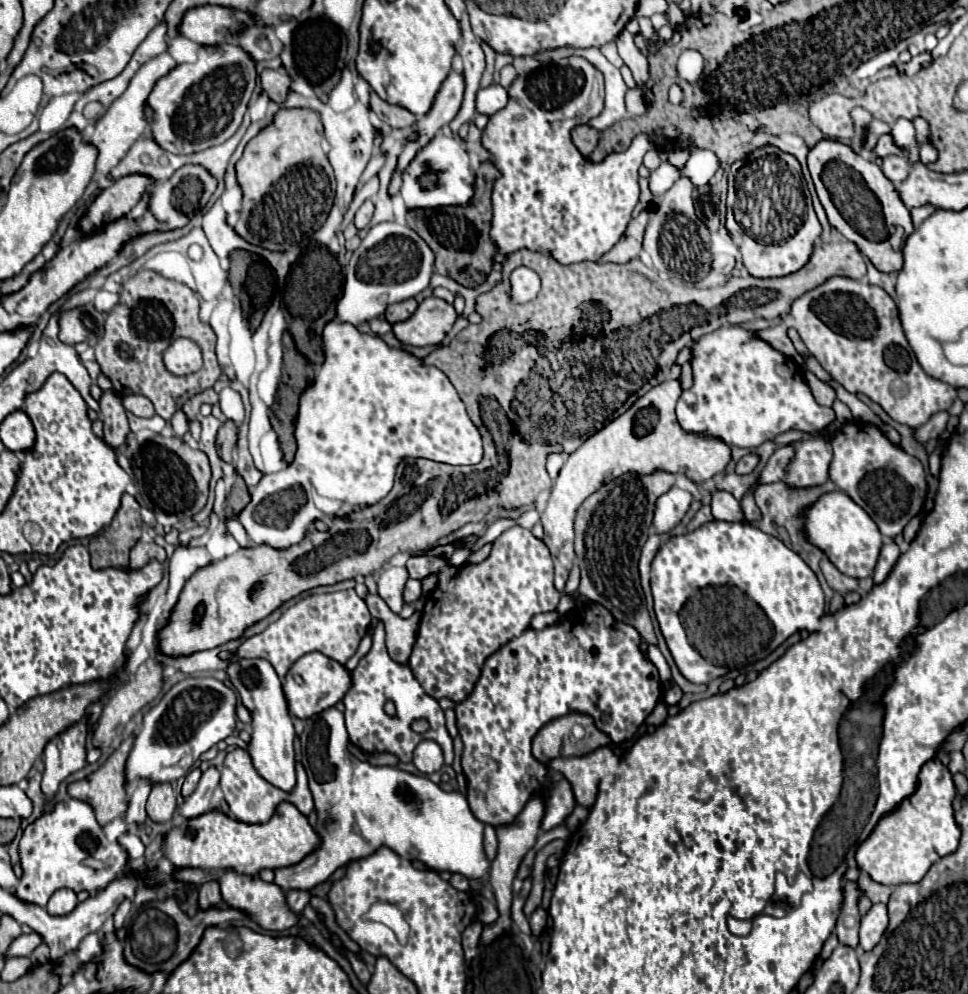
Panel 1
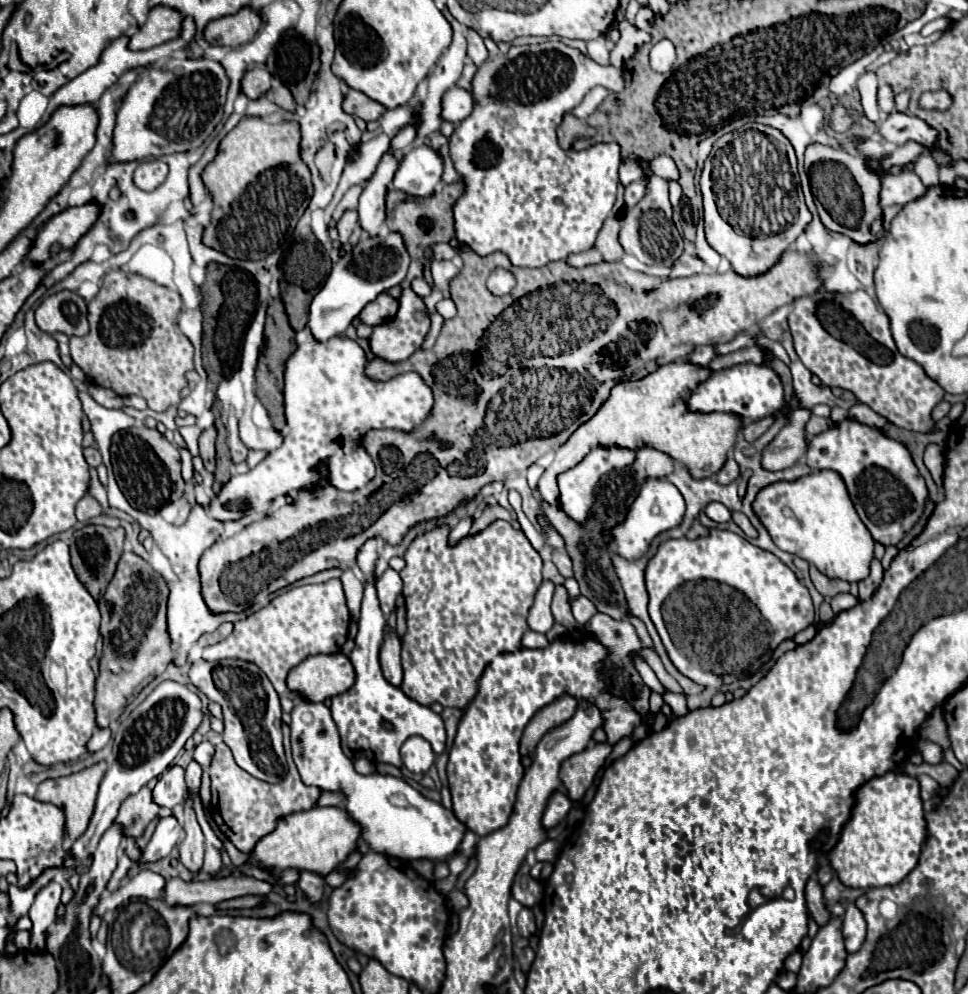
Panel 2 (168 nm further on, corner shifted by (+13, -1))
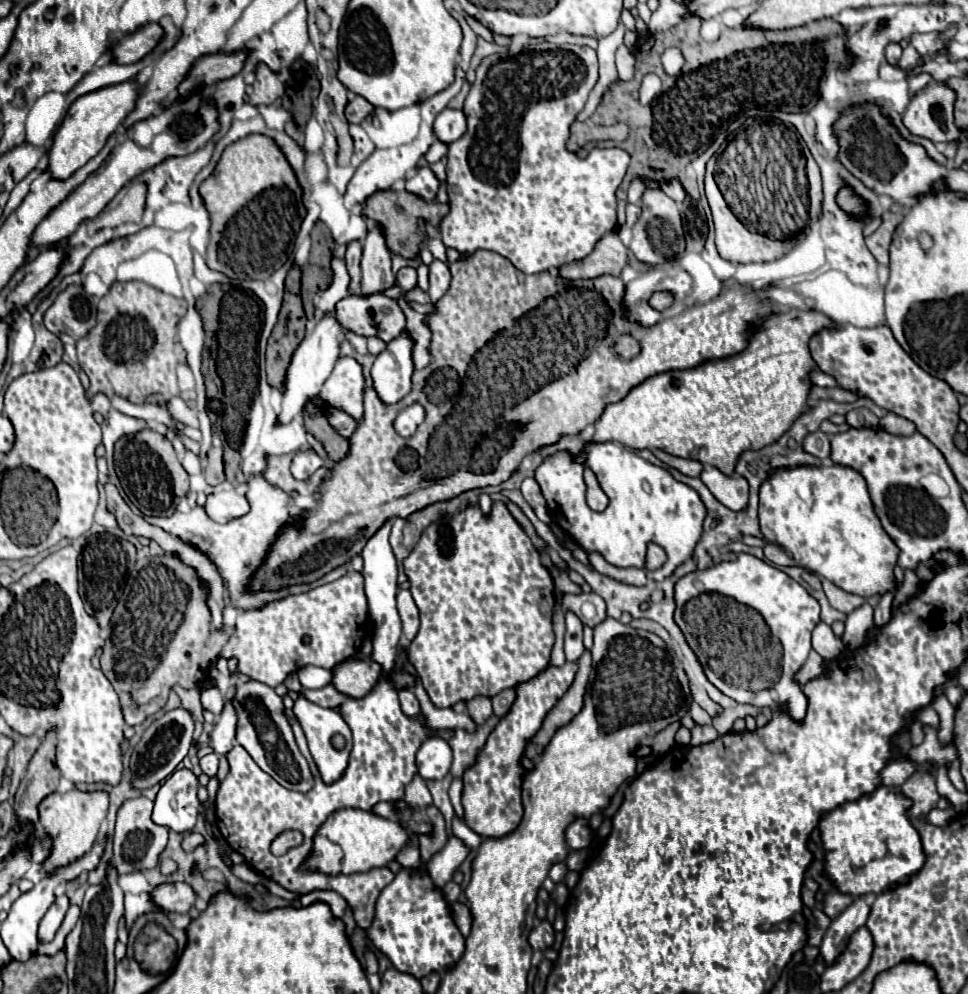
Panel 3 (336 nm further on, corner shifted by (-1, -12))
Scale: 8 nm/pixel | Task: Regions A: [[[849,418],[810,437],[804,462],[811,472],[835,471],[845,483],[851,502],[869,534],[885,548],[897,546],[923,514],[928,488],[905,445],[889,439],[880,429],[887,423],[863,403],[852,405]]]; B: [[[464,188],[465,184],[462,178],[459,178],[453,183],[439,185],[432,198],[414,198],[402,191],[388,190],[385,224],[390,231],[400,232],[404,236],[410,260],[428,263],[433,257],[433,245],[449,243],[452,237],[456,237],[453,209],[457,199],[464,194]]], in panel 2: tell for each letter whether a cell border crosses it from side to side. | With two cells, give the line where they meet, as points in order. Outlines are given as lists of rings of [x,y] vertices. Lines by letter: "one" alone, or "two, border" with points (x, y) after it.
A: two, border (849, 418), (864, 424), (879, 429)
B: one

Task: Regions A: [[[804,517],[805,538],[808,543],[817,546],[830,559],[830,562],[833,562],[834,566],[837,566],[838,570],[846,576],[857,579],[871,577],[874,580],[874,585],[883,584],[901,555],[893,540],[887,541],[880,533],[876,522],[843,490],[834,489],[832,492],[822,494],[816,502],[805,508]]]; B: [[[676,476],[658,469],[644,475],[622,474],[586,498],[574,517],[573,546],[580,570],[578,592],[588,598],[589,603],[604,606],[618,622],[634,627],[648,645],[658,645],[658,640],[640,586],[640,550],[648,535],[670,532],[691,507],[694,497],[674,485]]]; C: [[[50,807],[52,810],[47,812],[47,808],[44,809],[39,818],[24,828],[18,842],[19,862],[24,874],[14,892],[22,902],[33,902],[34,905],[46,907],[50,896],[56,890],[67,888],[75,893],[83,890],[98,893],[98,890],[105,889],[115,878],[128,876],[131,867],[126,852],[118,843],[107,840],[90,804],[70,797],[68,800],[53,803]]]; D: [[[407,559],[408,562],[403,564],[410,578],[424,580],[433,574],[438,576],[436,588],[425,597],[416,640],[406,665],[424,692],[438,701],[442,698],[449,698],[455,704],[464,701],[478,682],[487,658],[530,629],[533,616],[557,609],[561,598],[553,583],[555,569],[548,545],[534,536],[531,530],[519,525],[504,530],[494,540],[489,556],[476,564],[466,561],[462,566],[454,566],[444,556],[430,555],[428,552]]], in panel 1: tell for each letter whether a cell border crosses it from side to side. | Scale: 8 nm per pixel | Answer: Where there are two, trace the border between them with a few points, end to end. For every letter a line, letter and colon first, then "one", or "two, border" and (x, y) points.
A: two, border (886, 540), (881, 546), (872, 576)
B: two, border (673, 485), (654, 503), (651, 522), (652, 531)
C: one
D: one

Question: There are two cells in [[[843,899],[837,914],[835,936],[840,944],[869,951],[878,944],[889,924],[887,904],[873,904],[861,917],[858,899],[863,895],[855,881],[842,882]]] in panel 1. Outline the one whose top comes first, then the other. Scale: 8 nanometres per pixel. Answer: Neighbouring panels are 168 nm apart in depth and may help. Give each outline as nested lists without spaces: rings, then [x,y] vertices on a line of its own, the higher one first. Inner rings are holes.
[[[843,881],[842,893],[843,899],[840,911],[837,914],[834,933],[840,944],[858,949],[861,922],[861,915],[858,911],[858,899],[863,893],[861,890],[858,890],[855,881]]]
[[[873,904],[867,914],[861,917],[859,950],[872,950],[884,935],[888,924],[889,916],[887,904]]]

